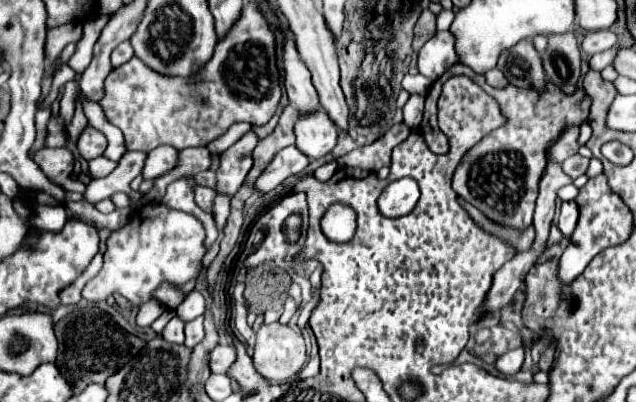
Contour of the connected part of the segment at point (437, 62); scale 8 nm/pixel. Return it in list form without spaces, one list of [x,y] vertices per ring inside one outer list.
[[[437,32],[419,50],[419,72],[431,80],[437,80],[443,70],[457,60],[455,38],[451,38],[451,32]]]

